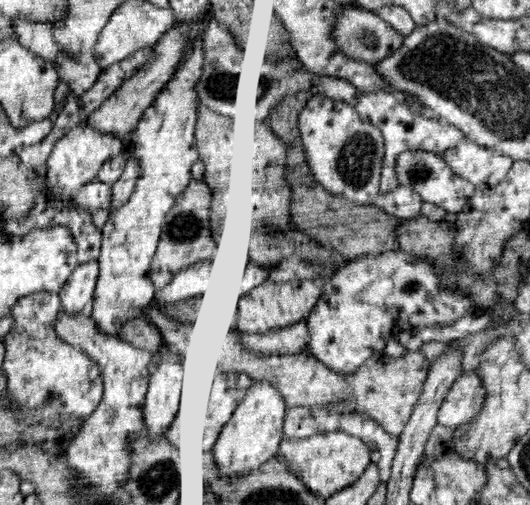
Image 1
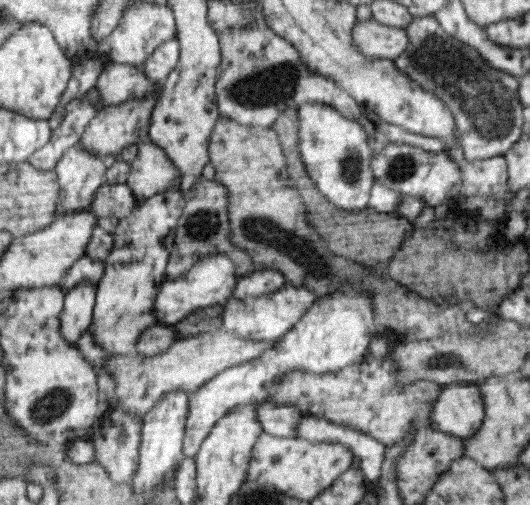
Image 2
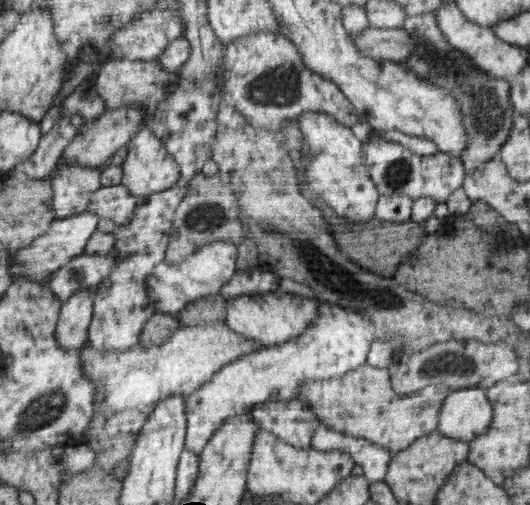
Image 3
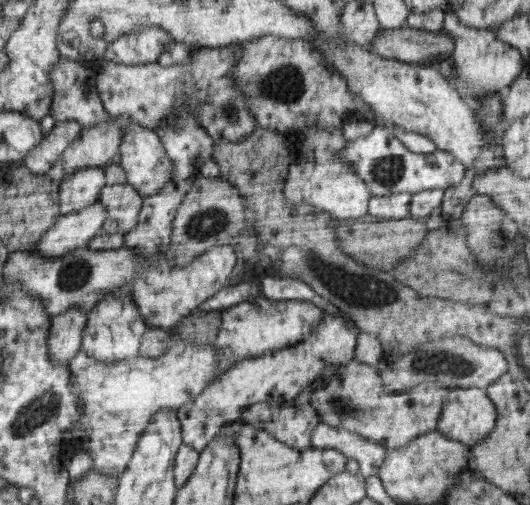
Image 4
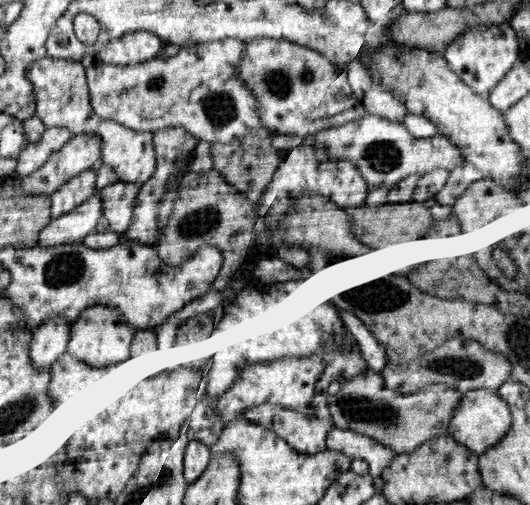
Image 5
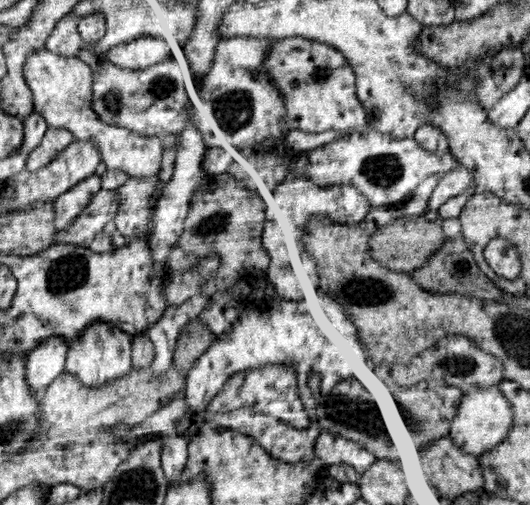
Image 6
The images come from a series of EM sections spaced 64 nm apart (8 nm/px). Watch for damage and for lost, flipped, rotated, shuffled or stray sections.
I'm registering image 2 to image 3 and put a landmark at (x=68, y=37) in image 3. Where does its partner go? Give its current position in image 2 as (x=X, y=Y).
(x=69, y=42)

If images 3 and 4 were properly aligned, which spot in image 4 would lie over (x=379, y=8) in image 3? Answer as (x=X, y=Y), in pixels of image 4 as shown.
(x=386, y=7)

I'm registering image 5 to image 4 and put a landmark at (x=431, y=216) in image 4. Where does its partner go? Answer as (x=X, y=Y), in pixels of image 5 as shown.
(x=432, y=200)

